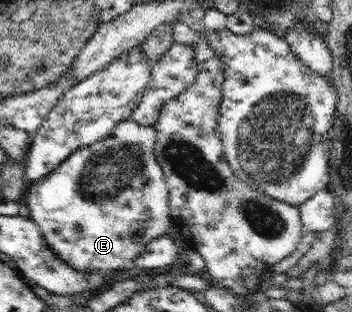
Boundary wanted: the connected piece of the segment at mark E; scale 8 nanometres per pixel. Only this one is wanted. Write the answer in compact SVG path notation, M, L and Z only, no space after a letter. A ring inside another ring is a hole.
M131 118L130 120L120 122L113 130L113 133L108 135L108 138L94 142L94 144L90 144L86 148L78 148L76 152L72 152L64 162L60 163L58 168L46 174L46 177L34 180L31 186L26 188L24 202L29 208L30 218L39 226L45 242L48 243L52 252L59 256L60 260L67 262L72 268L82 273L102 273L102 275L108 275L109 273L114 273L114 270L126 270L126 268L132 267L134 258L144 250L145 246L148 246L151 240L164 235L172 226L169 188L163 170L154 154L156 141L157 136L153 126L144 126Z

